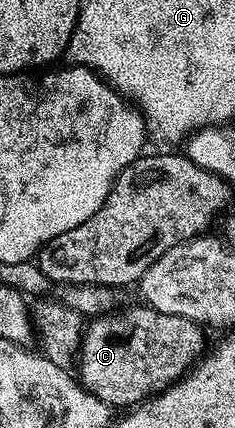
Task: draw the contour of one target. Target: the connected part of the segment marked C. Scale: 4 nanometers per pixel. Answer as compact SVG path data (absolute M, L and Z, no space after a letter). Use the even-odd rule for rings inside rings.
M146 304L121 308L94 317L84 327L77 378L112 408L133 408L187 374L204 353L204 329L195 320L161 314Z

